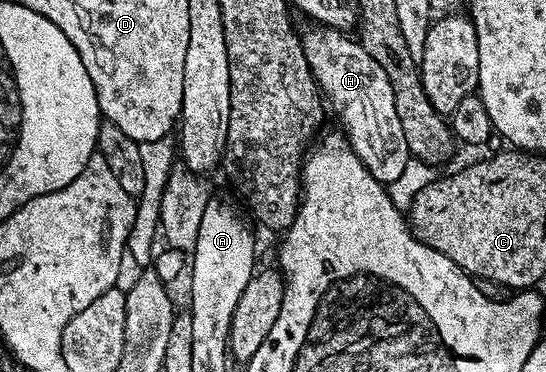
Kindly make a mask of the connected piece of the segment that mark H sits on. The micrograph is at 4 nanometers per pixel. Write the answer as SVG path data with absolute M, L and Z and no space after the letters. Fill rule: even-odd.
M310 27L312 28L303 29L300 32L300 44L304 48L306 62L310 66L312 76L320 85L323 99L330 105L331 111L332 108L336 111L341 124L339 127L348 137L348 141L366 166L366 170L370 170L370 174L379 184L387 186L390 182L394 182L394 178L400 177L402 170L406 170L406 162L410 158L406 146L406 134L402 134L402 125L398 123L398 109L394 106L394 90L390 90L390 78L386 78L382 66L378 66L378 62L374 62L374 58L366 54L359 39L334 28Z

